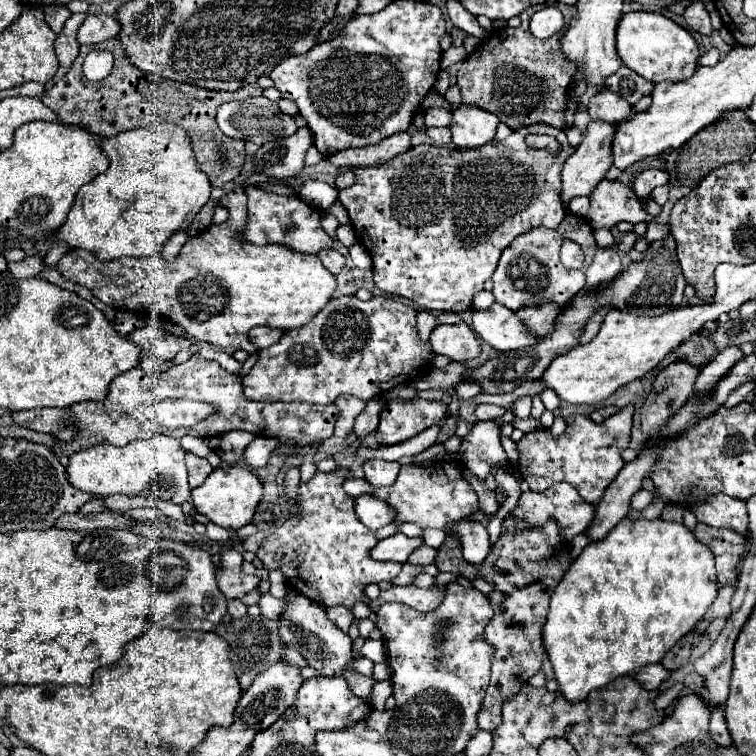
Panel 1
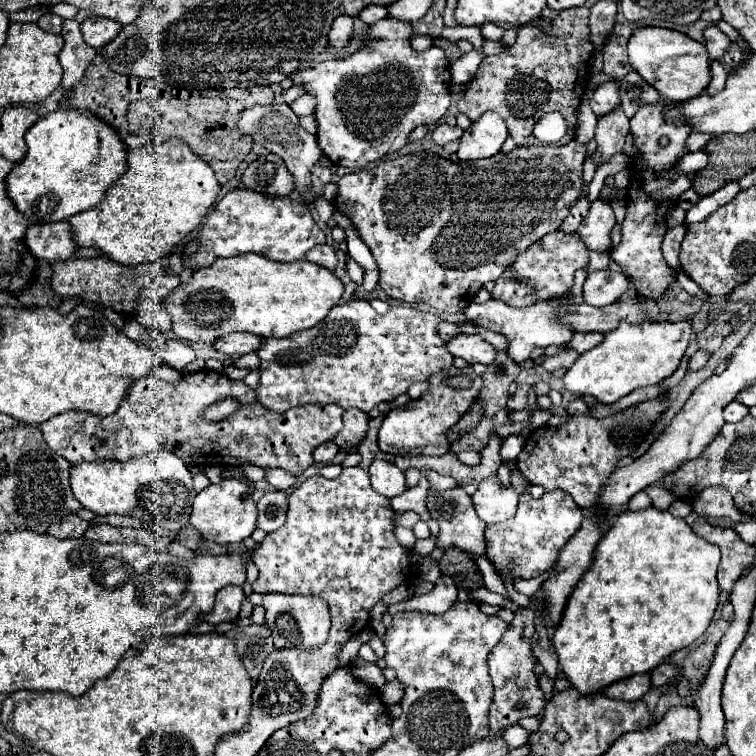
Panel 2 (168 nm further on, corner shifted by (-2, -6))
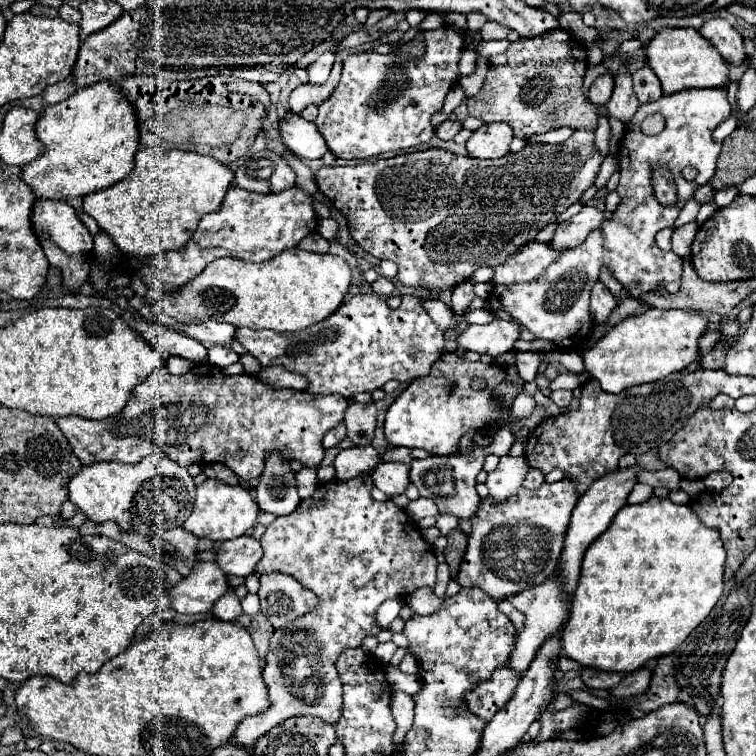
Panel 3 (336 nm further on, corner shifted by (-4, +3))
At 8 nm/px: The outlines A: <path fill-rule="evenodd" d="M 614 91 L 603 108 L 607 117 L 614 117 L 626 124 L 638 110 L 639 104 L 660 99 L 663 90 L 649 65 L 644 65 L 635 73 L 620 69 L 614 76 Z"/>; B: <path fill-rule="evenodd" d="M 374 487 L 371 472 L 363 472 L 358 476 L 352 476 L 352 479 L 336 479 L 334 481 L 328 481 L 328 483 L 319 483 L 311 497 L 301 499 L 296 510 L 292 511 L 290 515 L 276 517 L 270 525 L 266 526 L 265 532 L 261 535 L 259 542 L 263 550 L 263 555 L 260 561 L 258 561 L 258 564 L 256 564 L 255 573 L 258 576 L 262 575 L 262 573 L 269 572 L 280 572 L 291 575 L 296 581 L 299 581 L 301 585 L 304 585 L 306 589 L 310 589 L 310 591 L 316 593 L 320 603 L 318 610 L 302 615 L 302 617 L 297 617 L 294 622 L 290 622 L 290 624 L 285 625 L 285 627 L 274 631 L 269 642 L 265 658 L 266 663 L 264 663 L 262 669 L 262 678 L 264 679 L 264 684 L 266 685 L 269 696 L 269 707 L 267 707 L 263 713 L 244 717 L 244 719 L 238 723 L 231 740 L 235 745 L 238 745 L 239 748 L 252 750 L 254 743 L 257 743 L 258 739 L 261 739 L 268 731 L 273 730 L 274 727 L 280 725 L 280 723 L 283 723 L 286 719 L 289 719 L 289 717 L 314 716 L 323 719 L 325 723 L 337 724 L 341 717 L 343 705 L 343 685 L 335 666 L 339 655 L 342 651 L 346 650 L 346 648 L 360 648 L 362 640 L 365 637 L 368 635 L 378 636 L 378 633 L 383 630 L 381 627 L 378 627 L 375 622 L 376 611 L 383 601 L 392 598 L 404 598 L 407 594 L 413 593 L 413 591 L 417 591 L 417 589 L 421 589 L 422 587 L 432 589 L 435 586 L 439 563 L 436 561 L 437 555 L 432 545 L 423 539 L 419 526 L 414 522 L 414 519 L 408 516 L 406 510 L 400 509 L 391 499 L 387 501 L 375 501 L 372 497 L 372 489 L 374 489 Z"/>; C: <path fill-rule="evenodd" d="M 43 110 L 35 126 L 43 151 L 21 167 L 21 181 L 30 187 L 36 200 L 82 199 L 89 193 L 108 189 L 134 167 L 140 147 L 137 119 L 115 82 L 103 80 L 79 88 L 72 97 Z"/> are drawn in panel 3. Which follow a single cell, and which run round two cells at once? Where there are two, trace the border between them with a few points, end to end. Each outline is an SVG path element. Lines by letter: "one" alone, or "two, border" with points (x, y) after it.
A: two, border (631, 74), (632, 90), (639, 103)
B: one
C: one

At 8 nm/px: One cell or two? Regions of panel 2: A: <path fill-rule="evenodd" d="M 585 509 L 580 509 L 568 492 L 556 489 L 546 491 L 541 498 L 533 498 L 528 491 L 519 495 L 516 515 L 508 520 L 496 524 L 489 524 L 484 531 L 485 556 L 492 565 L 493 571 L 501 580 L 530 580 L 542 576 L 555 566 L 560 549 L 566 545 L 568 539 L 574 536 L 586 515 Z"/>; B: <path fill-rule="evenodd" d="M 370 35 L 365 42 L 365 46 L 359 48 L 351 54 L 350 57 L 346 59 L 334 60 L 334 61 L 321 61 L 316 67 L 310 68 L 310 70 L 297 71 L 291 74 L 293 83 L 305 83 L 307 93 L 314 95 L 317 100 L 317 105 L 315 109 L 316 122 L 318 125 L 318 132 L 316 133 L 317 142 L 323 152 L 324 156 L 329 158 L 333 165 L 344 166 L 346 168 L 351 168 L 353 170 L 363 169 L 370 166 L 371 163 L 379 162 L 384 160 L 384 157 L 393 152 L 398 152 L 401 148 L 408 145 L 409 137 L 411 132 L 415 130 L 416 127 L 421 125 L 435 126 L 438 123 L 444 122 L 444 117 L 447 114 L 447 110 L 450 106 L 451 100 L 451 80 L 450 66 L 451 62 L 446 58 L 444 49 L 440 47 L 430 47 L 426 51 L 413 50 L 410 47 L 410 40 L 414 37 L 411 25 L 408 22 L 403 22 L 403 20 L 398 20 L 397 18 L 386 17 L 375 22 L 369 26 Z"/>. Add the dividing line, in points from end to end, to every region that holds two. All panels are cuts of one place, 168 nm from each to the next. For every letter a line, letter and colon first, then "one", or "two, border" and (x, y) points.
A: one
B: one

